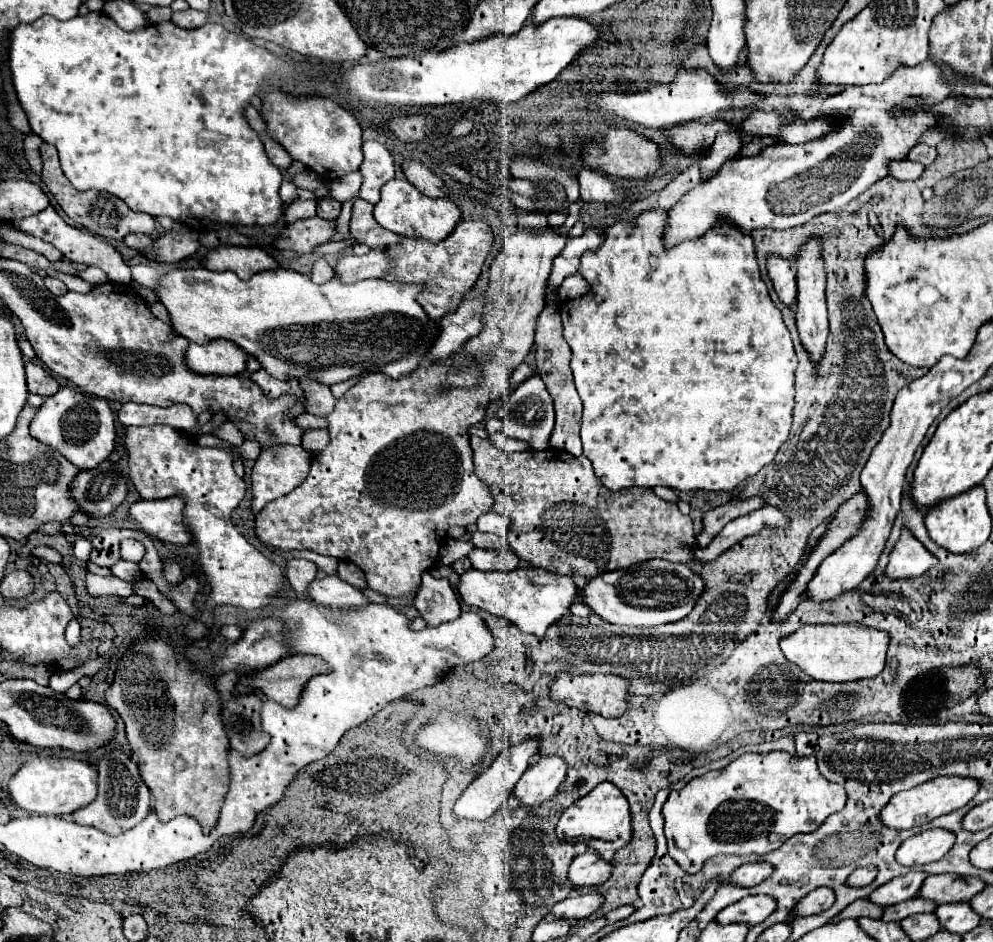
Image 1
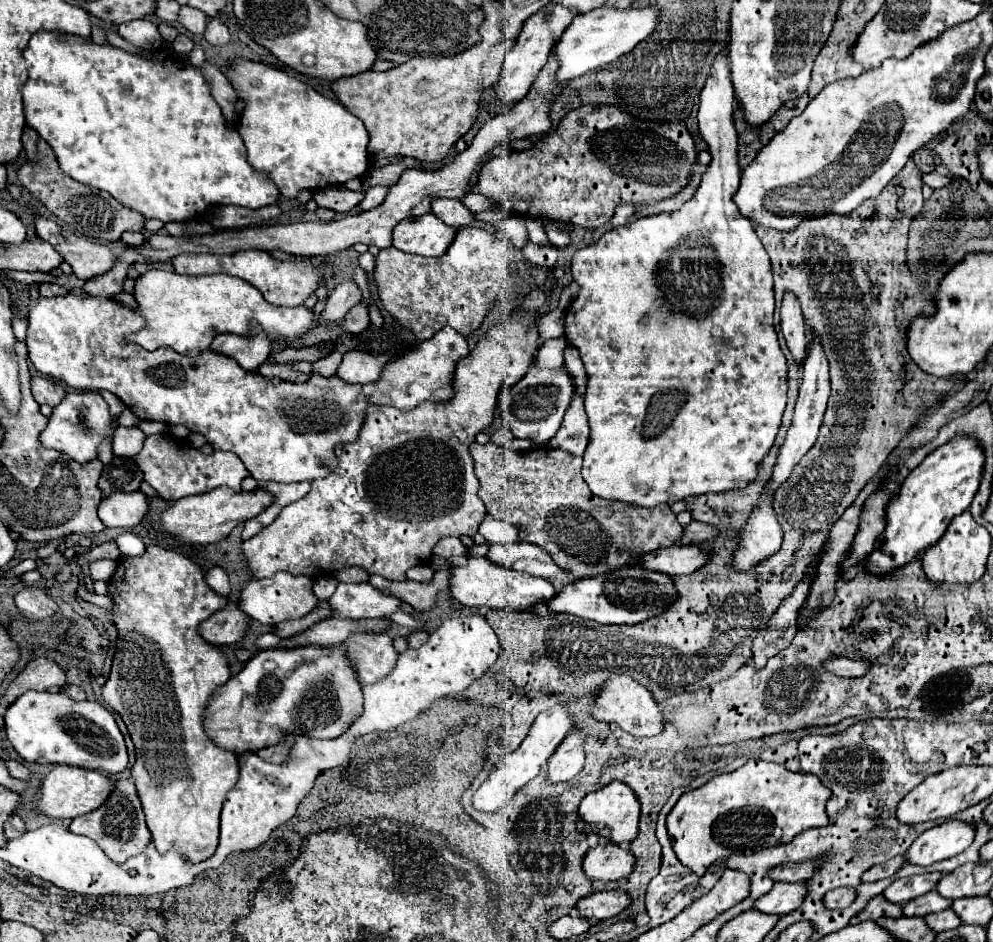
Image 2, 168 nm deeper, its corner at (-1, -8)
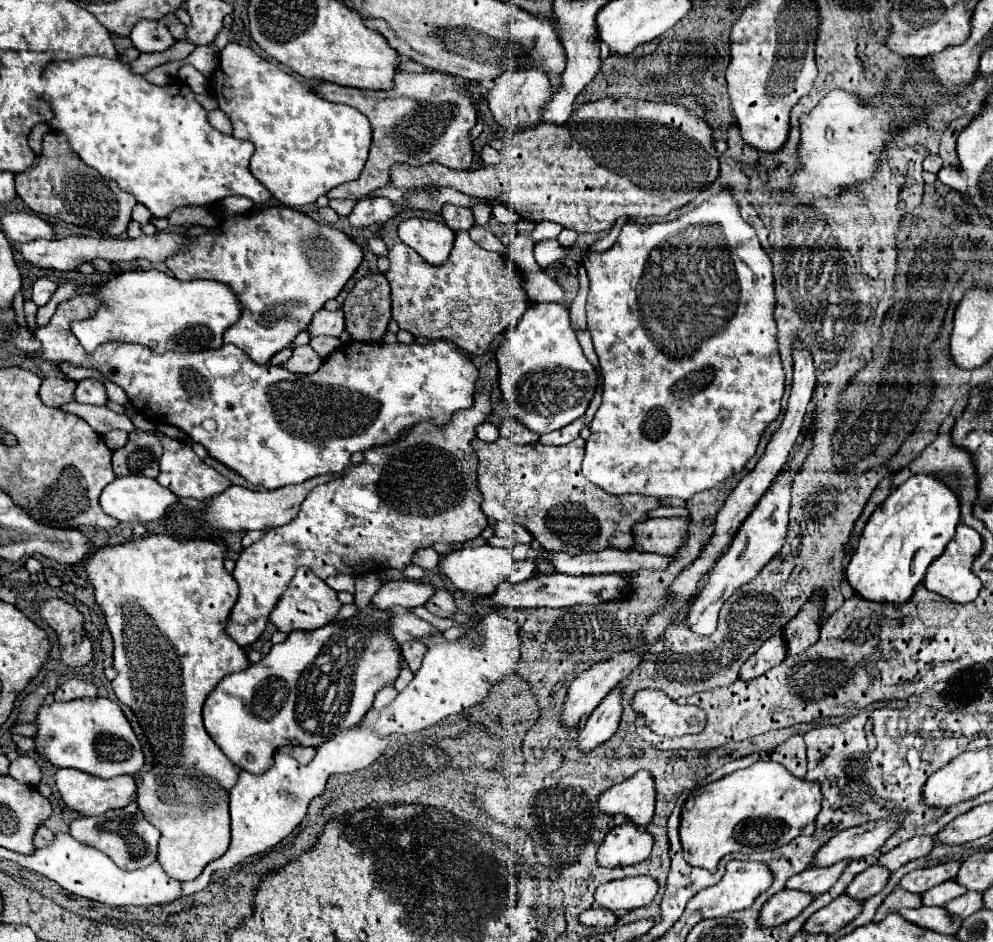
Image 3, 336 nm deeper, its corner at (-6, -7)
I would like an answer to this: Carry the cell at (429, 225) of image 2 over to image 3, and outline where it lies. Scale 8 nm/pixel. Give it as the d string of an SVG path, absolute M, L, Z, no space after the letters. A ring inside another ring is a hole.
M408 218L398 228L400 240L414 248L430 264L444 264L454 244L454 232L436 220Z

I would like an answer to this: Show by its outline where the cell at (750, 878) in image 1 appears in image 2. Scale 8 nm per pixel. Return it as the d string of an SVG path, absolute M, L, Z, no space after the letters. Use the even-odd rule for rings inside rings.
M785 863L785 865L777 865L769 871L769 879L773 879L775 883L785 881L785 883L799 883L799 881L807 881L811 877L811 871L815 871L815 867L811 867L811 863Z

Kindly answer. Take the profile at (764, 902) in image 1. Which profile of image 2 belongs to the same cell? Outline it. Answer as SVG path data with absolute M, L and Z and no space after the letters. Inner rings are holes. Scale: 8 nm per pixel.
M775 883L769 893L759 897L751 909L769 915L787 915L803 901L805 883Z

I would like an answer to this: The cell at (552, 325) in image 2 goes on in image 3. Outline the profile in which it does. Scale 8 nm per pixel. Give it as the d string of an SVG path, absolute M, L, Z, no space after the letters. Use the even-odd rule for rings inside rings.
M554 302L530 304L520 322L503 333L496 360L498 388L504 394L506 410L538 434L580 418L602 384L570 326L568 308Z

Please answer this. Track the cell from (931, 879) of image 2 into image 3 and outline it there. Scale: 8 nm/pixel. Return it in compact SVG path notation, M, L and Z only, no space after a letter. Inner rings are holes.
M950 860L950 862L944 862L944 864L938 864L938 866L932 866L932 868L918 868L910 874L906 874L900 882L900 886L908 892L916 892L916 894L922 894L946 880L952 880L956 878L960 870L960 862L958 860Z

